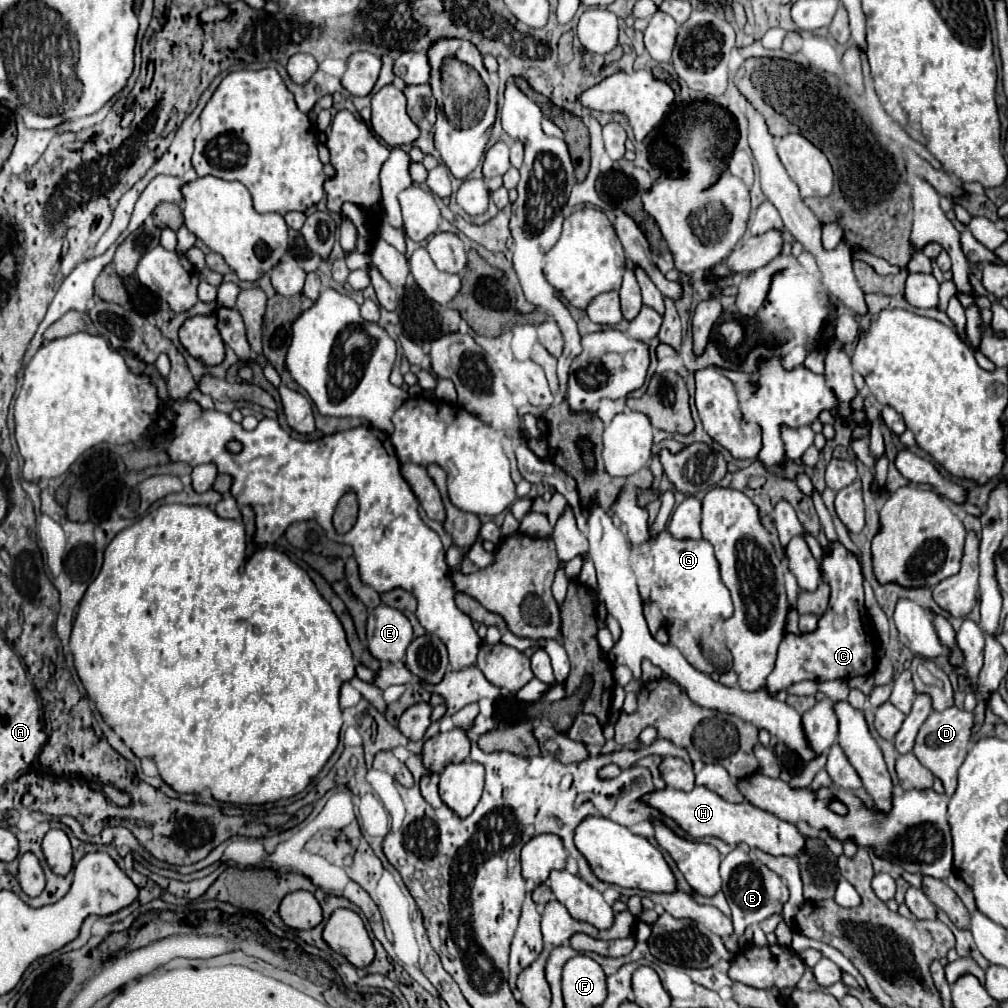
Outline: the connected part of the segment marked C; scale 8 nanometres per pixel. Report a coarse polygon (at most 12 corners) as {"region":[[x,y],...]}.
{"region":[[841,542],[821,564],[829,608],[787,634],[767,694],[871,674],[863,574]]}

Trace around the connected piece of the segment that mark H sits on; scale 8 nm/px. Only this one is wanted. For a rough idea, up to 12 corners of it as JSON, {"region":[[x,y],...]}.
{"region":[[703,786],[643,796],[697,840],[799,856],[793,824]]}

